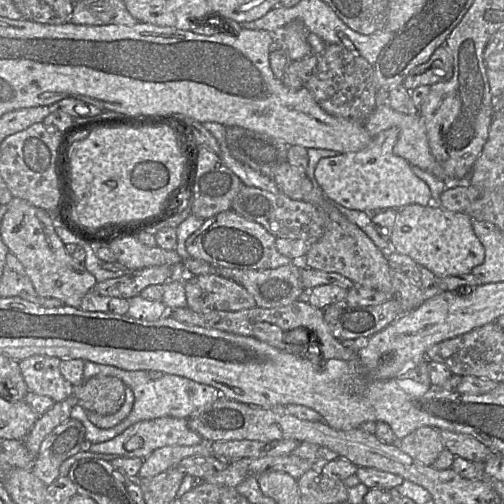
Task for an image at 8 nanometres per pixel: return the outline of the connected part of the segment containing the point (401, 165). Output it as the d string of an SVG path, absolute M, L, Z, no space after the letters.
M389 128L372 138L370 144L362 150L340 153L336 156L320 159L314 171L316 184L330 201L336 202L348 209L368 213L387 209L396 209L399 211L403 207L411 204L419 204L422 206L432 205L431 191L428 185L415 175L411 169L412 165L406 159L395 155L393 152L398 135L398 128Z

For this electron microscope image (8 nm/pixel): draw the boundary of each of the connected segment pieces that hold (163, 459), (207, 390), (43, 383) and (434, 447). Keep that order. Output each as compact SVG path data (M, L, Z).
M202 441L197 445L158 448L143 459L143 464L137 476L156 476L171 467L176 467L182 459L193 455L216 457L213 453L211 443L209 441Z
M167 374L158 380L149 380L148 382L137 386L134 393L134 405L129 415L113 428L102 429L90 422L86 411L79 405L75 405L71 410L70 417L78 419L85 427L86 441L90 443L101 443L113 439L124 432L128 427L144 420L153 420L162 417L188 418L191 414L201 410L203 407L211 404L220 396L220 392L213 386L198 383L186 377Z
M34 355L18 361L19 369L28 390L42 396L48 396L53 402L61 402L72 396L73 386L62 376L59 365L61 359L46 355Z
M421 427L396 442L413 460L431 466L445 448L440 433L432 427Z

